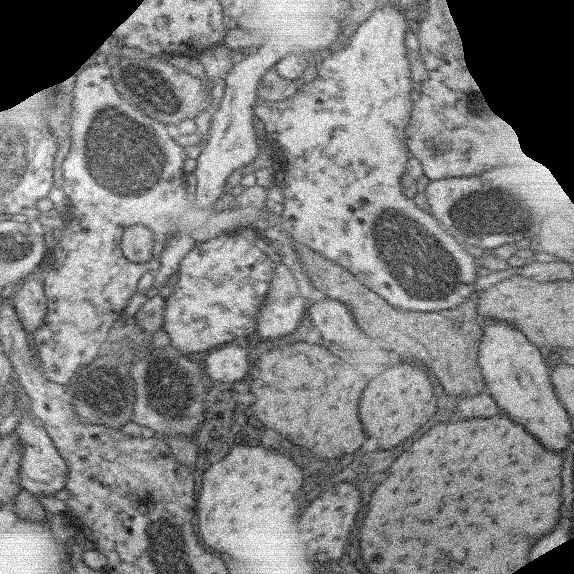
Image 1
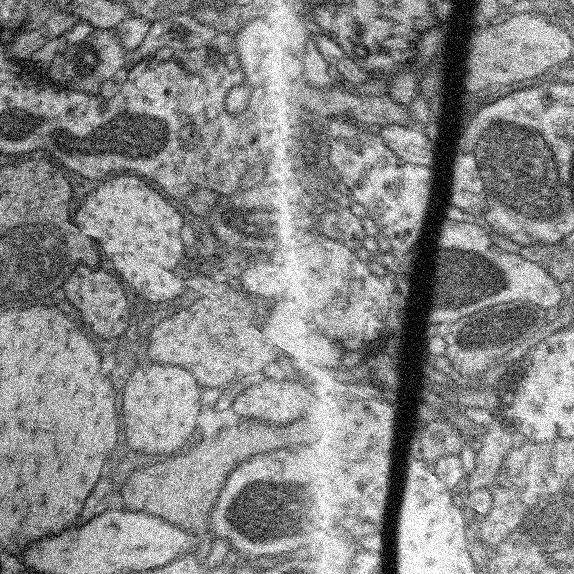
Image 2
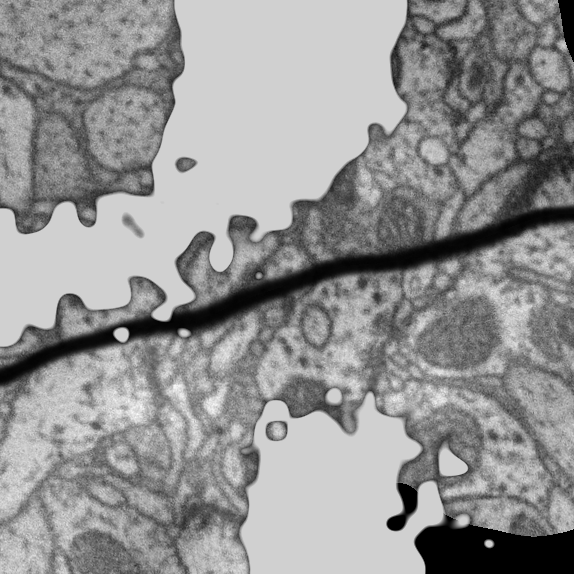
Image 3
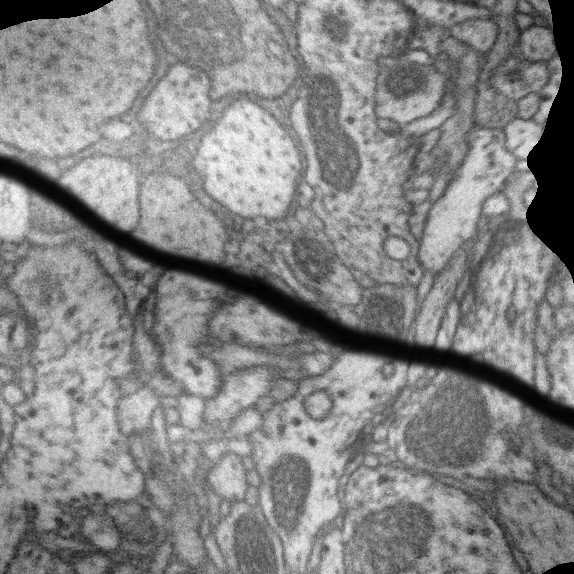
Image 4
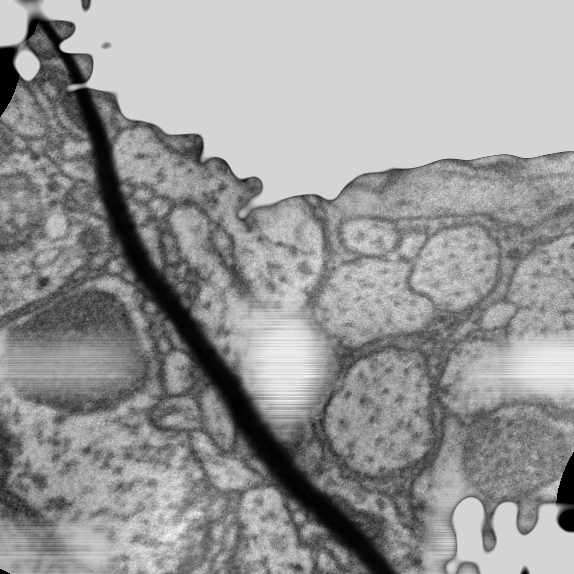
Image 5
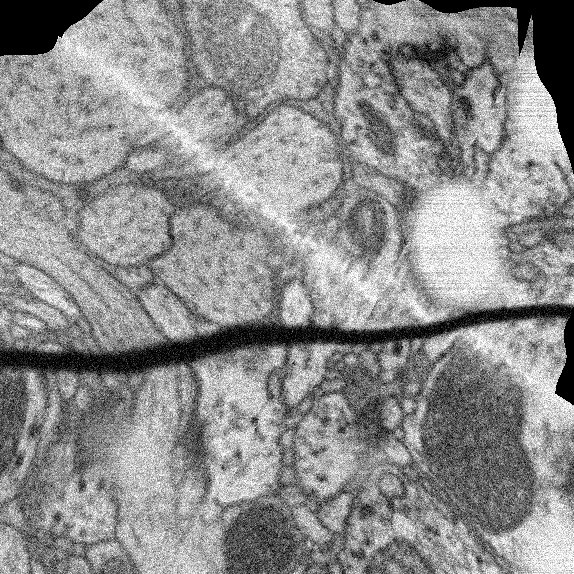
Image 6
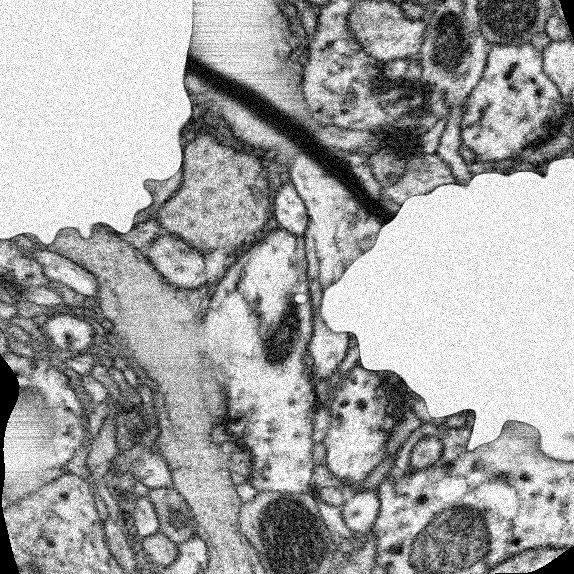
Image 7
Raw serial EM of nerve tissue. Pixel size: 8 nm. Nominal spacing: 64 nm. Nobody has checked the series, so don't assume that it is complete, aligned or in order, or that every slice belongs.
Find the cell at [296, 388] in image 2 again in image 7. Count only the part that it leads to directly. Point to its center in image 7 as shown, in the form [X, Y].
[179, 262]

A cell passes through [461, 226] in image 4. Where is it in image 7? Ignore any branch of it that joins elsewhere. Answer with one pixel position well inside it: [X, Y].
[514, 105]

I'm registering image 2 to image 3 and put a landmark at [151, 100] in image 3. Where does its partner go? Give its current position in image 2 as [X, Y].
[141, 378]

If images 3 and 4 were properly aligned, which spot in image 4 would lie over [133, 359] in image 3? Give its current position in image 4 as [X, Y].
[115, 431]

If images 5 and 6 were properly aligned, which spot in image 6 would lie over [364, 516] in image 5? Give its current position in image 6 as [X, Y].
[362, 114]

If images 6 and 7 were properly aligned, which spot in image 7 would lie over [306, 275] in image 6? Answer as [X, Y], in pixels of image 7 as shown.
[298, 182]

